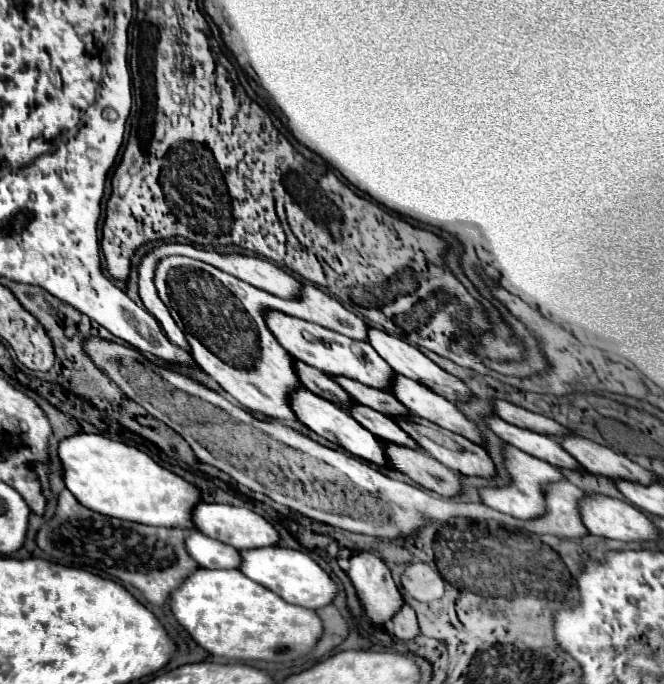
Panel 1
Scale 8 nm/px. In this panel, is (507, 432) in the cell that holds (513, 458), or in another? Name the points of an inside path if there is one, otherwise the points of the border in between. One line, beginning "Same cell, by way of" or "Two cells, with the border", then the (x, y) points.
Two cells, with the border (506, 443), (561, 469)

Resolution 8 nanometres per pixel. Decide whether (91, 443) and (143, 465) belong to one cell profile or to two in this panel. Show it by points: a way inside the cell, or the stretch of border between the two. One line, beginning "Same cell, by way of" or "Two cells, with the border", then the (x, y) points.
Same cell, by way of (118, 452)

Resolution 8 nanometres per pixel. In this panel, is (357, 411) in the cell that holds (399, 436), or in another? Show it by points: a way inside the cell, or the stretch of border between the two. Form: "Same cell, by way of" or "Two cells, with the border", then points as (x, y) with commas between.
Same cell, by way of (379, 423), (369, 413)

